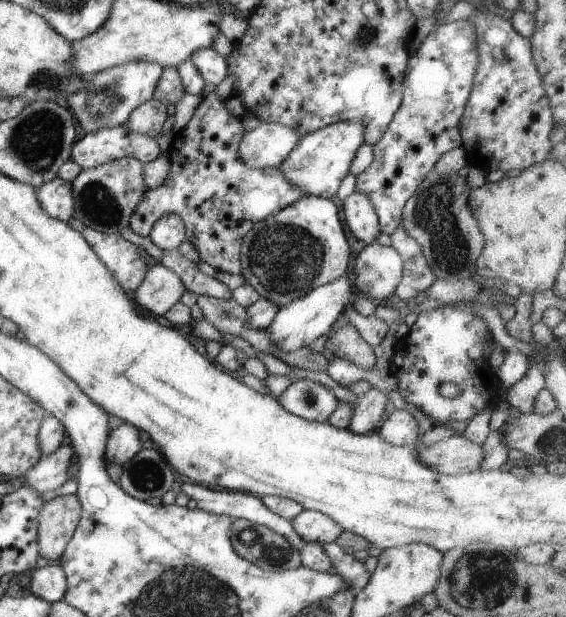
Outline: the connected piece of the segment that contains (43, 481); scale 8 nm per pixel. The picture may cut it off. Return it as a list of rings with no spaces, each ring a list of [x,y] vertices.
[[[64,442],[54,453],[41,457],[21,475],[24,485],[39,492],[60,488],[70,478],[68,460],[74,459],[74,453],[72,444]]]

